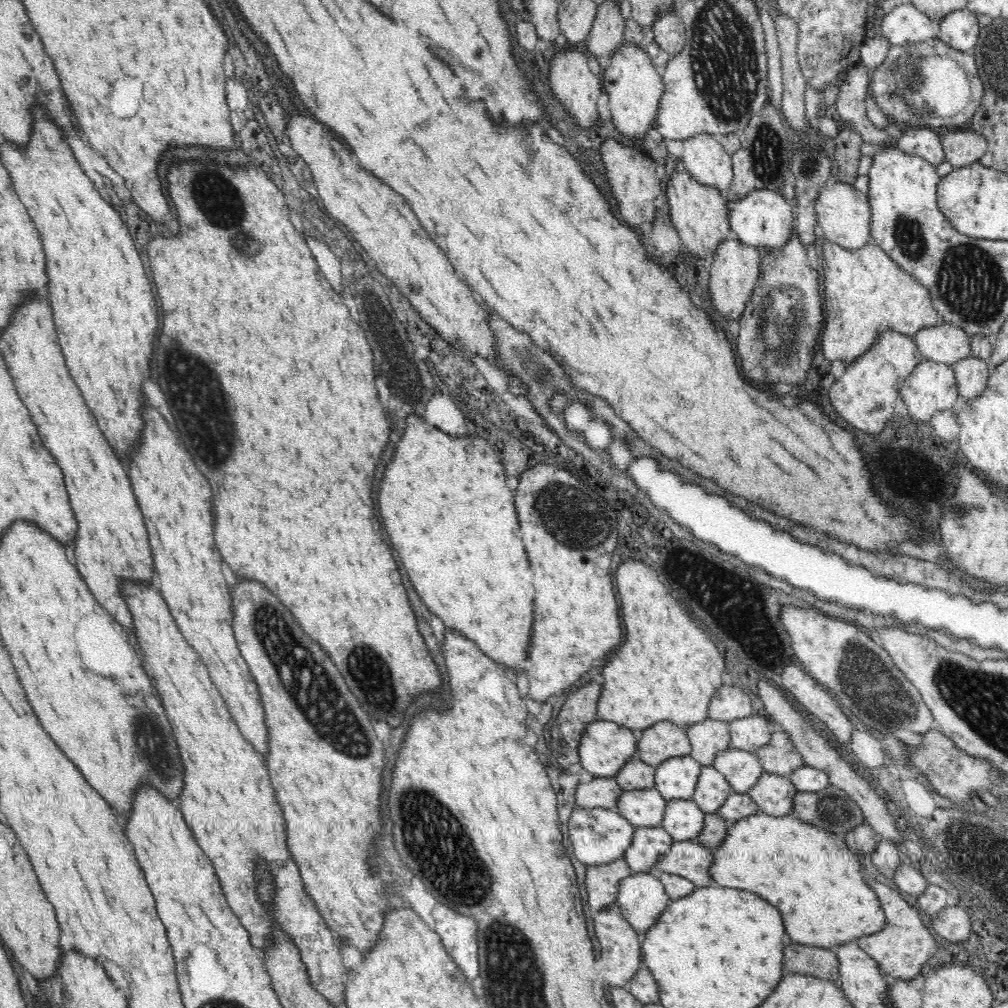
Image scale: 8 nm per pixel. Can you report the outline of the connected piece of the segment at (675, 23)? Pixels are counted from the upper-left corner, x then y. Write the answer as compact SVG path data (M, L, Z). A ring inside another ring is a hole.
M671 12L656 20L652 26L655 42L671 56L676 56L685 42L684 23Z

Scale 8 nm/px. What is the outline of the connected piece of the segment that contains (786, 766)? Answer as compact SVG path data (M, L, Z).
M786 731L772 733L768 744L755 750L755 755L764 771L785 777L805 764L803 756L797 751Z

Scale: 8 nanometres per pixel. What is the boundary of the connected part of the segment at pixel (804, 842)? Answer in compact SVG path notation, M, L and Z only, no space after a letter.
M758 812L737 820L731 827L728 826L724 840L713 849L713 855L714 860L710 865L709 871L711 879L714 880L714 884L718 884L720 887L754 892L754 894L758 894L760 898L768 900L772 906L776 906L776 908L780 910L780 914L782 914L782 920L784 920L784 926L786 926L786 934L790 936L788 942L792 940L793 943L834 950L834 948L842 944L855 942L856 940L864 938L864 936L872 936L872 934L876 934L876 932L882 932L882 928L886 925L886 916L884 915L881 903L878 897L876 897L876 893L870 888L870 885L866 883L866 880L863 879L863 865L862 861L860 861L859 853L848 847L842 835L828 832L827 829L818 828L810 822L801 821L796 818L795 815L788 814L777 817Z

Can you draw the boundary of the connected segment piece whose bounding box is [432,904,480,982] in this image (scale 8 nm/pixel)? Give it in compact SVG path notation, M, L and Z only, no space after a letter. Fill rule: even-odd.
M442 904L432 910L432 917L436 921L435 932L441 936L452 961L469 982L474 980L479 976L480 967L478 924L472 917L466 917Z

